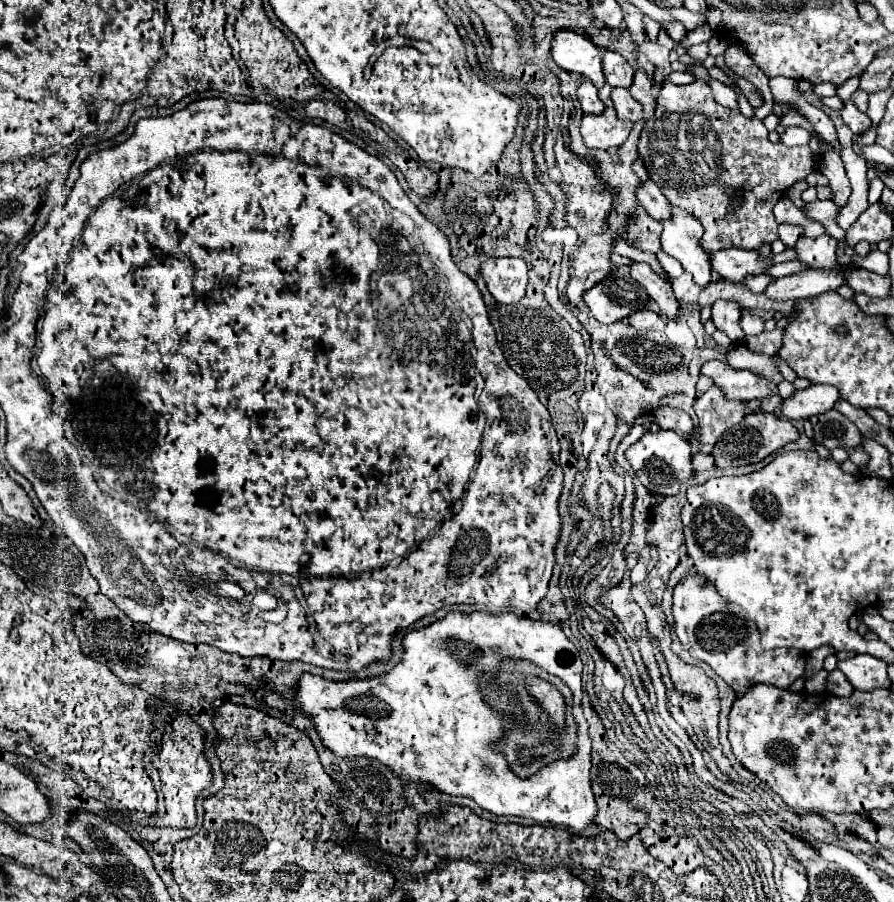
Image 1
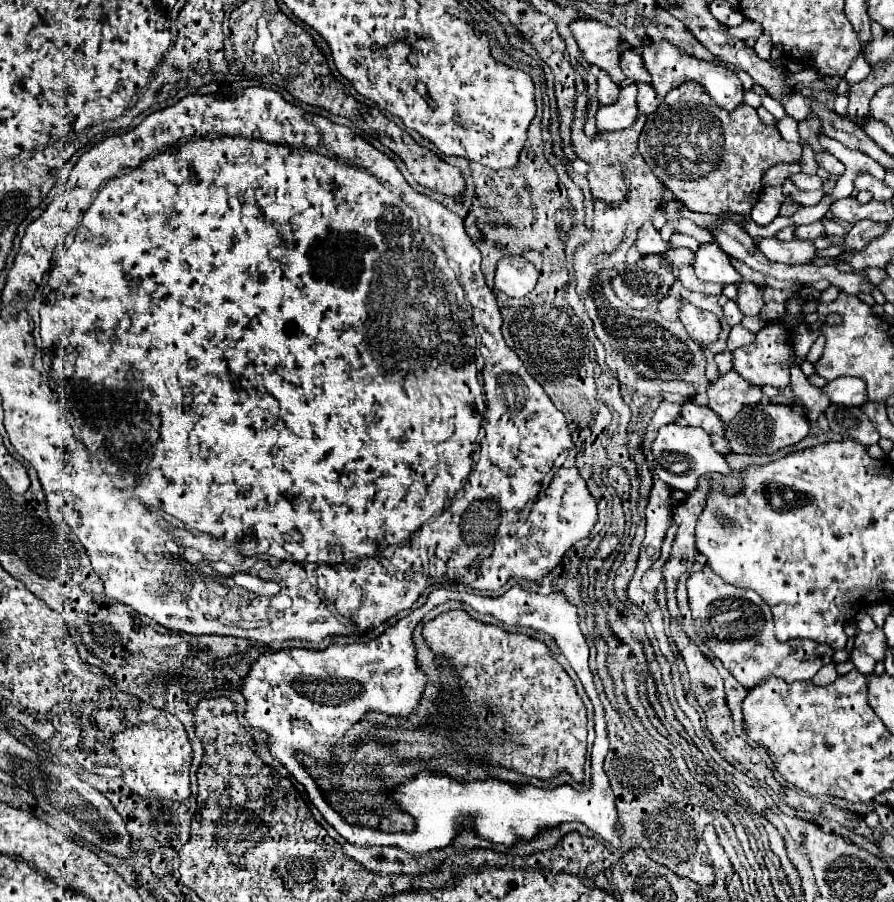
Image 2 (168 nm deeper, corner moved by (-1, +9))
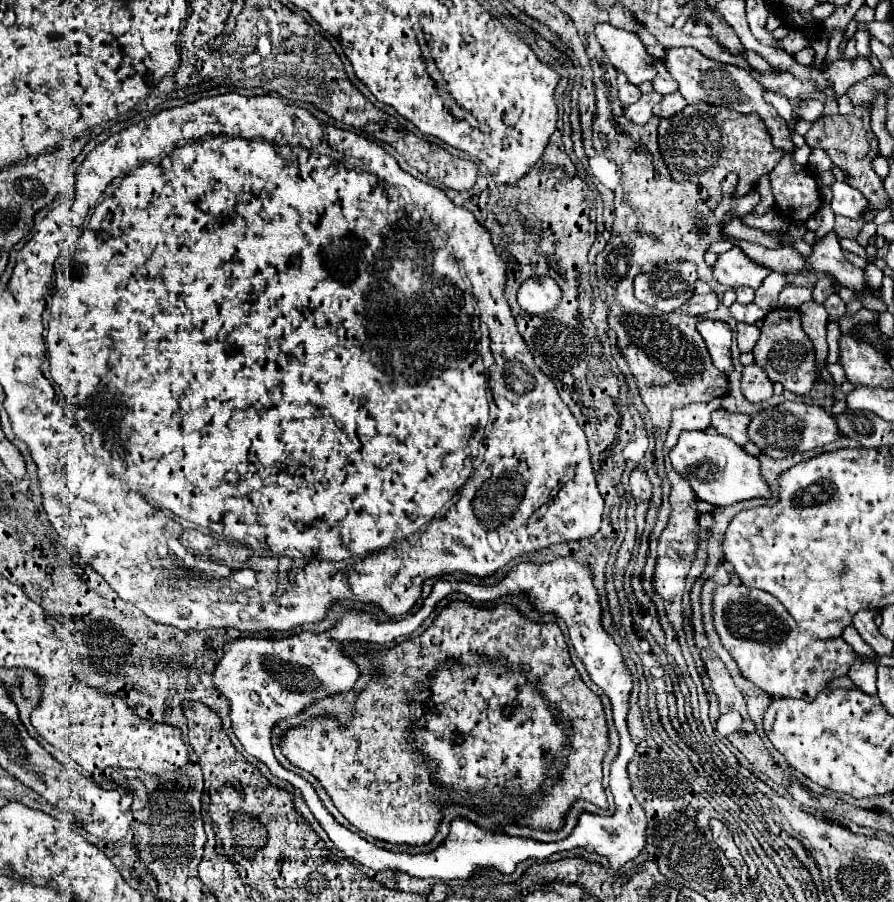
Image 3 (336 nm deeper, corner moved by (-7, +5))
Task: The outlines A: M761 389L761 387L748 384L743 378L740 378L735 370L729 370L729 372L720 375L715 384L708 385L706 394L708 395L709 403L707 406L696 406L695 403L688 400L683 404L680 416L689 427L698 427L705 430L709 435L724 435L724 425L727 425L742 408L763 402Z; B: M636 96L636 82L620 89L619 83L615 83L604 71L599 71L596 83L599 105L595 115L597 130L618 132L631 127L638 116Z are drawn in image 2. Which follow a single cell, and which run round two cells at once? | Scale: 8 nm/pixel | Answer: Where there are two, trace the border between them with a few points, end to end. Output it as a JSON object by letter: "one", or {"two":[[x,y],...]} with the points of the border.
{"A":{"two":[[707,405],[715,415],[724,424]]},"B":{"two":[[620,89],[615,101],[599,106]]}}

